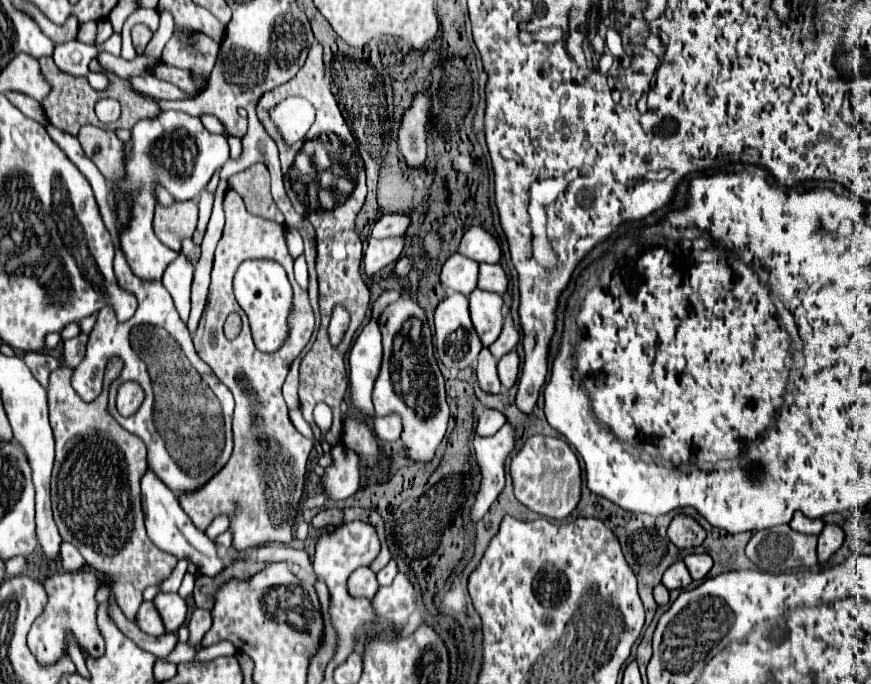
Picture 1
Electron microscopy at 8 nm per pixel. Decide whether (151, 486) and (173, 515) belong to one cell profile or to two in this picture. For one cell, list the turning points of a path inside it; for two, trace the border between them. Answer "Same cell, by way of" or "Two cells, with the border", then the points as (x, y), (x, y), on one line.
Same cell, by way of (173, 513)

